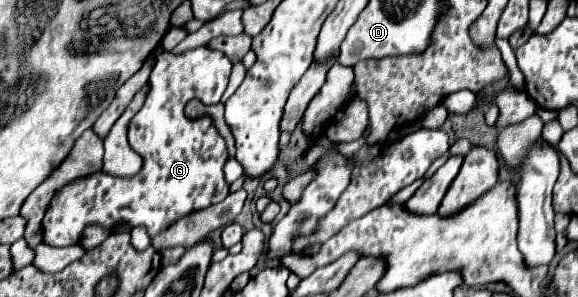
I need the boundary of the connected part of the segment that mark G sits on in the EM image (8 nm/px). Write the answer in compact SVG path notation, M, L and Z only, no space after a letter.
M205 46L187 50L181 54L161 52L157 56L155 68L149 78L151 90L147 94L147 100L143 108L129 122L129 144L143 158L141 170L131 178L117 178L117 176L107 176L103 172L95 172L87 178L75 180L73 184L61 188L55 194L55 200L51 202L51 208L43 218L43 234L45 234L43 242L49 246L71 246L79 242L81 232L87 224L101 224L111 230L121 220L127 220L131 226L145 226L149 236L155 236L167 230L175 220L195 210L221 202L229 194L229 184L223 178L223 166L227 162L225 142L217 134L213 122L207 116L199 120L189 120L183 114L183 108L193 98L201 100L205 106L217 104L227 88L231 66L233 66L231 60L223 52L217 52Z

